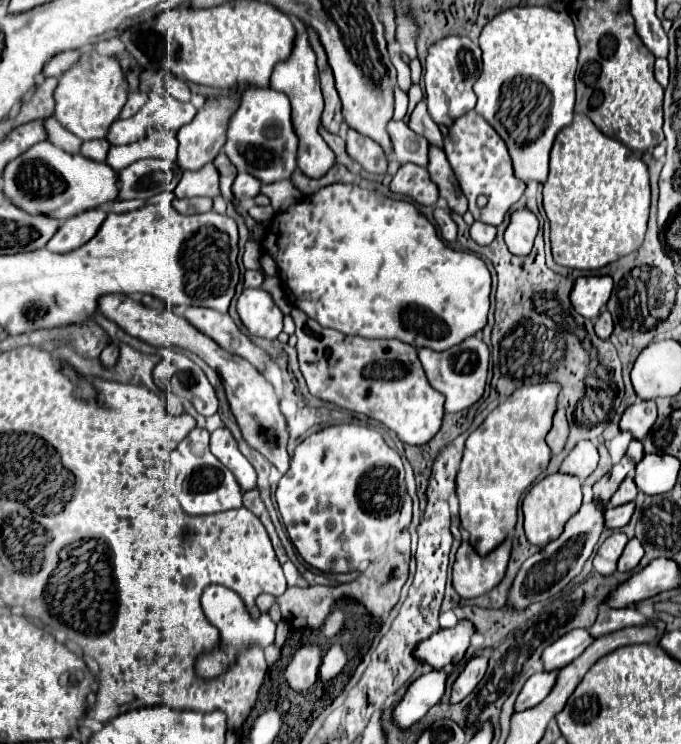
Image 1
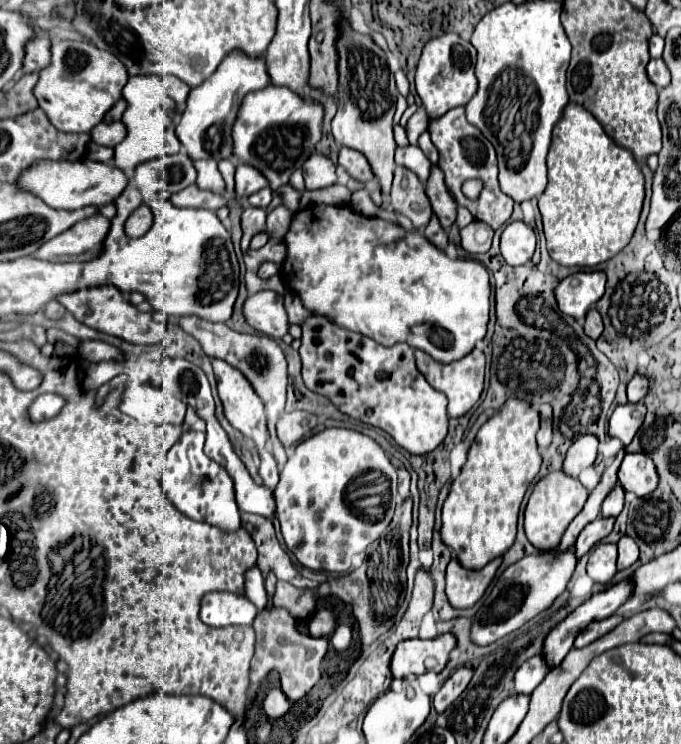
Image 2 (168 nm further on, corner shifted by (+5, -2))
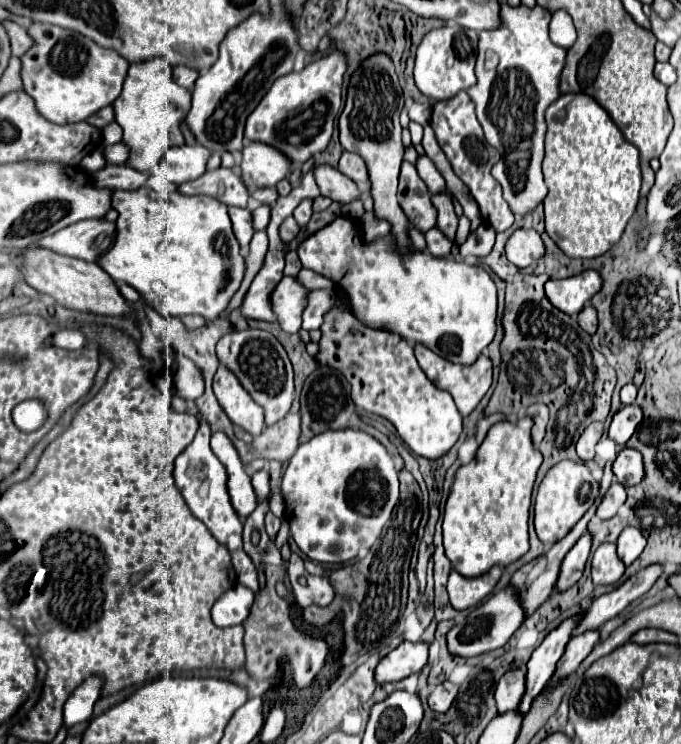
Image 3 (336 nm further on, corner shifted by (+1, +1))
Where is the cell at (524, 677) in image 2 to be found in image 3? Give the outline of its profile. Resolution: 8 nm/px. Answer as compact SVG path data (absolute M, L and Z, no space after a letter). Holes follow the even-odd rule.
M525 667L511 669L501 677L497 691L495 691L499 713L519 707L519 699L523 697L523 675L527 675Z

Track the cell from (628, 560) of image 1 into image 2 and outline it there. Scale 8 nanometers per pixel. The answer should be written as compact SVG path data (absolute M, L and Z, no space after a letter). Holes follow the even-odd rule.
M621 536L621 540L617 542L617 548L619 548L617 570L629 568L639 558L639 546L635 544L635 540L631 536Z

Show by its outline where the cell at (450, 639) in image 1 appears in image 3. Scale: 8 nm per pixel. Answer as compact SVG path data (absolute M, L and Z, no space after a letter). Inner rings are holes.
M403 641L397 649L387 653L381 663L375 669L375 681L379 685L391 683L391 681L401 681L409 677L411 673L419 673L429 659L429 645L419 641Z

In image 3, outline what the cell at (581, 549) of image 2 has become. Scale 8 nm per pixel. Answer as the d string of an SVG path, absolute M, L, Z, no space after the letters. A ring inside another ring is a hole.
M585 533L575 543L575 547L565 555L565 559L561 563L561 573L559 573L559 581L557 581L559 591L565 591L579 581L583 567L585 567L585 561L589 557L589 551L591 551L591 535Z

